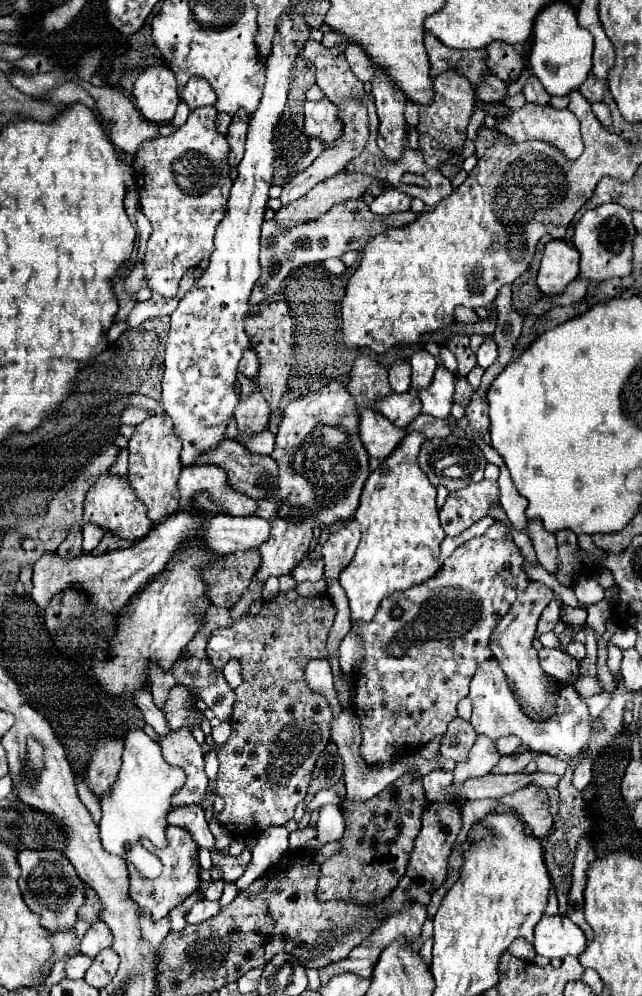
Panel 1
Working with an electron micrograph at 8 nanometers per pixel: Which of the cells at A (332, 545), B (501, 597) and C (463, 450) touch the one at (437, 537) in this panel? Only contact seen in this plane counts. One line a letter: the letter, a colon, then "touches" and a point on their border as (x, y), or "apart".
A: touches (359, 529)
B: touches (396, 592)
C: touches (420, 467)

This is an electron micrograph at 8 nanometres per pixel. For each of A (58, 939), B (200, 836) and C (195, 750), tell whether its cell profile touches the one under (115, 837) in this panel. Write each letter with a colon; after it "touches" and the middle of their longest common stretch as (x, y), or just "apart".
A: apart
B: touches (168, 816)
C: touches (173, 766)

